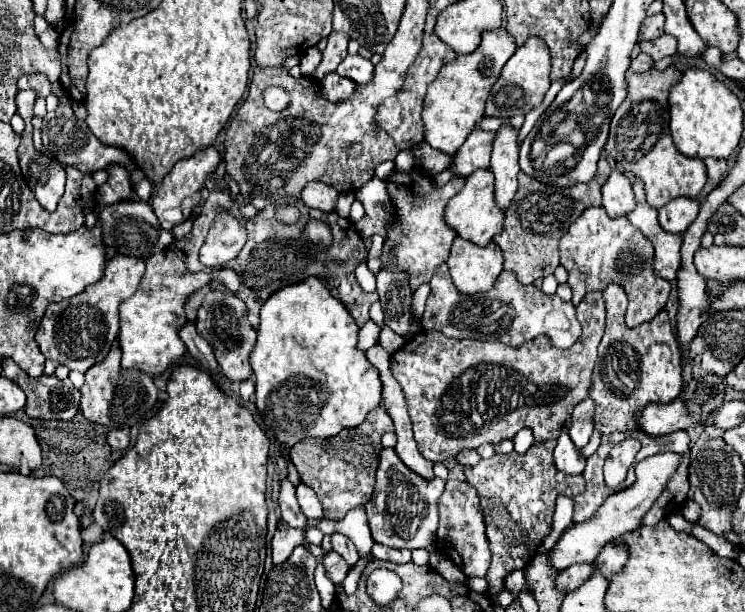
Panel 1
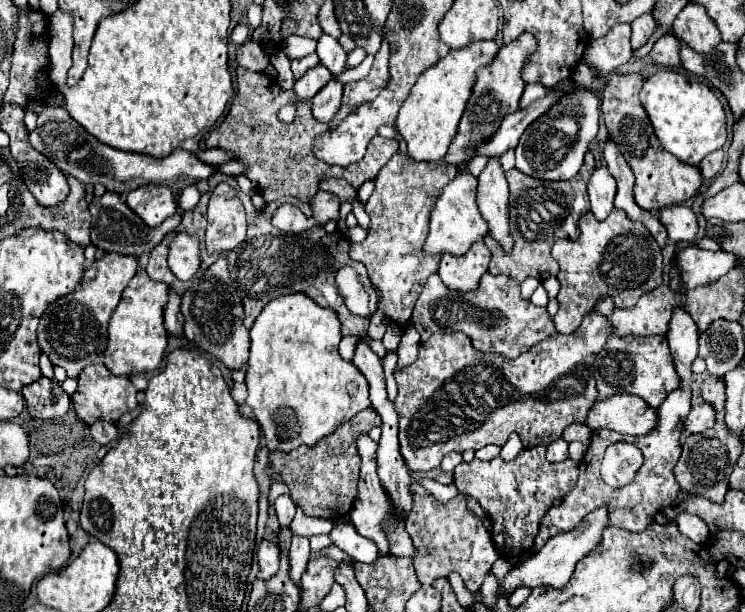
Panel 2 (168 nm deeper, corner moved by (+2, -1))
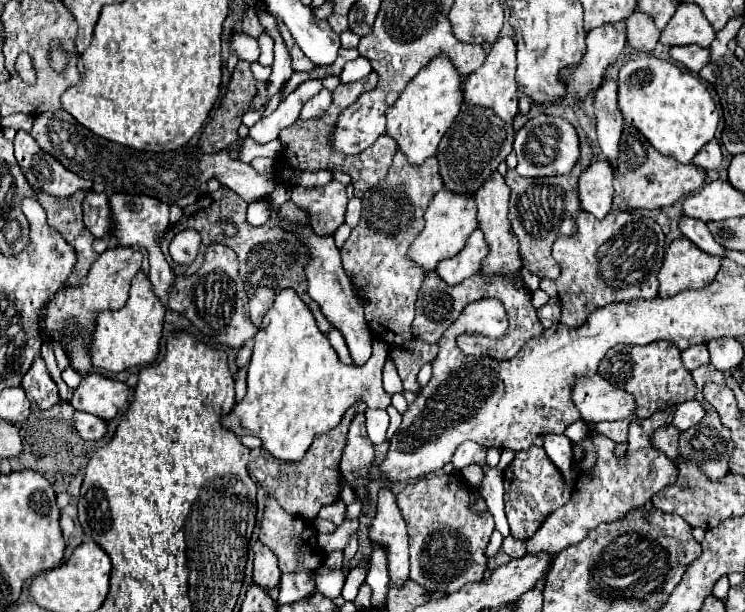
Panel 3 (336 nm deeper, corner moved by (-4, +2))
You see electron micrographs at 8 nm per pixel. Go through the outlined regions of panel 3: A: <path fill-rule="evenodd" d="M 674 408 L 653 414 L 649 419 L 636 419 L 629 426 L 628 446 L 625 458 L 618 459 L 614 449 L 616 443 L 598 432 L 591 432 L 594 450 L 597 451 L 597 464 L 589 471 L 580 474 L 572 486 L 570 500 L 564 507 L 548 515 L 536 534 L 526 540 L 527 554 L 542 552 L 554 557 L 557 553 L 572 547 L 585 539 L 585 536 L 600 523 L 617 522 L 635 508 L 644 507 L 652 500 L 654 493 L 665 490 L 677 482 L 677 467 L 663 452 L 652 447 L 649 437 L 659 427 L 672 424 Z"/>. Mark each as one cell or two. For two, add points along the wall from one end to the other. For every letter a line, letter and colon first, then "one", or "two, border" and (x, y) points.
A: one

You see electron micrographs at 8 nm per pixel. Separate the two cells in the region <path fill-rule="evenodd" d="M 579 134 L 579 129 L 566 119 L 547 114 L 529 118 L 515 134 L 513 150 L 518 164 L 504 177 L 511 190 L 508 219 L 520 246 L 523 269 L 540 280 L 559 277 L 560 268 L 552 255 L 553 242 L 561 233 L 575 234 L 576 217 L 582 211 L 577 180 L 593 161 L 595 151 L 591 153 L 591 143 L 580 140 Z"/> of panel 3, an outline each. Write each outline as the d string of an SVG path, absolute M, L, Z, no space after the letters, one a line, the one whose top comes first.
M547 114L529 118L515 134L513 150L517 154L517 174L525 178L566 175L573 170L580 156L580 131L566 119Z
M580 140L578 163L566 175L525 178L517 174L514 168L509 169L504 177L511 190L508 219L520 246L523 269L537 275L540 280L556 280L559 277L560 268L552 255L553 242L561 233L571 236L576 232L576 217L582 211L578 199L577 180L595 157L595 151L591 153L589 145L591 143Z

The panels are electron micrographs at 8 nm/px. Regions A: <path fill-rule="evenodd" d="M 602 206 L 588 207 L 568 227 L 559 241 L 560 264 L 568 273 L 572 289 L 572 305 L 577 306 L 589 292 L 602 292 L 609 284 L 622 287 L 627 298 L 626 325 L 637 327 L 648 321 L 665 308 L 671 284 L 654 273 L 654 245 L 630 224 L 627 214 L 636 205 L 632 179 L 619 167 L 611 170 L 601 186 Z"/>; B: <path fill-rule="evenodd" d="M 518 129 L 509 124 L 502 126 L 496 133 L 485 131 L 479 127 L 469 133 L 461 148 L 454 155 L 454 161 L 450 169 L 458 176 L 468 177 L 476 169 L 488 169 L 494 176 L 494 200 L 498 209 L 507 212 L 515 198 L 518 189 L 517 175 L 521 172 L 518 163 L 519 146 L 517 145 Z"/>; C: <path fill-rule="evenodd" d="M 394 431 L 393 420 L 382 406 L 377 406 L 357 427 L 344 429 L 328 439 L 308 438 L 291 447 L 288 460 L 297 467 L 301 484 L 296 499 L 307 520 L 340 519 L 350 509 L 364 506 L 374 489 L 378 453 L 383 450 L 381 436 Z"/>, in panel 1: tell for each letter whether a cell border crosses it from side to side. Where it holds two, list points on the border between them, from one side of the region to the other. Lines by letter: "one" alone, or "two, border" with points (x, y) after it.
A: two, border (601, 207), (612, 217), (625, 216)
B: two, border (496, 133), (489, 156), (488, 166), (490, 169)
C: two, border (301, 484), (305, 484), (316, 495), (324, 517)

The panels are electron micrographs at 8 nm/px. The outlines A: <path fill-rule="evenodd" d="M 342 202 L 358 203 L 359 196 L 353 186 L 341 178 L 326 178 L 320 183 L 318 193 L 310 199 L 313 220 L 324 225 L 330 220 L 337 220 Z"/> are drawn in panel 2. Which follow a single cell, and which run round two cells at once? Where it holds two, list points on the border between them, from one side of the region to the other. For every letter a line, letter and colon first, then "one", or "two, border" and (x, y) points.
A: two, border (319, 189), (334, 194), (341, 203)

